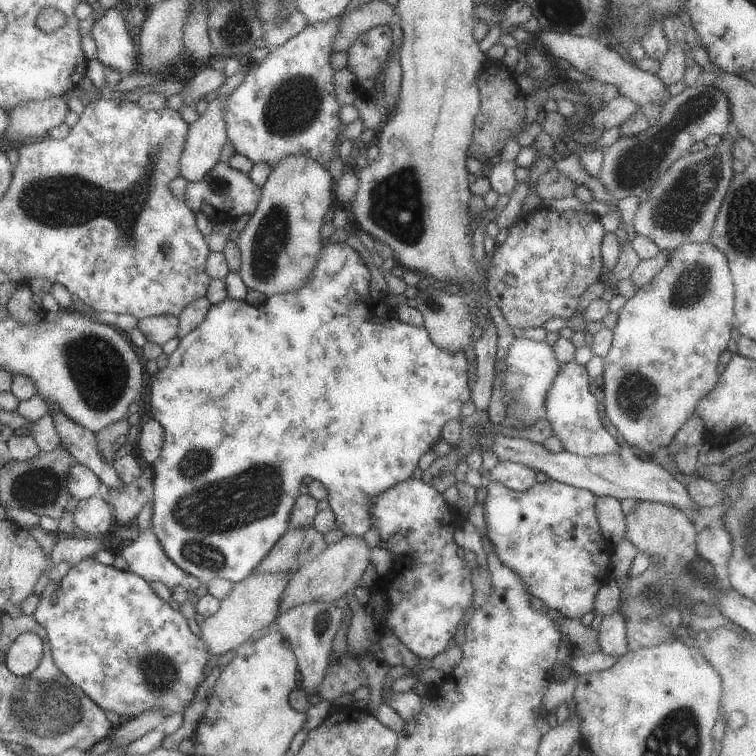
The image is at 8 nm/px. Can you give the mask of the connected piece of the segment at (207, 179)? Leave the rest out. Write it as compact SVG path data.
M219 161L204 178L196 182L188 181L182 200L195 214L204 214L213 224L232 222L240 216L251 216L256 212L262 196L262 188L256 186L246 171L234 170Z

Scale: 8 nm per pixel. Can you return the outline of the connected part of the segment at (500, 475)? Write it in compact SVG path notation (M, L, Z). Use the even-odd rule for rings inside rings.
M497 462L489 473L490 480L502 482L506 488L522 493L528 492L532 486L537 484L536 470L518 462Z

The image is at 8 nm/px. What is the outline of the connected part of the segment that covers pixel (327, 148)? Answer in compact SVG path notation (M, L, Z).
M342 15L332 18L328 24L306 26L300 34L290 38L282 46L271 48L264 60L246 69L244 82L228 96L224 104L224 124L227 126L227 140L232 142L236 152L250 158L252 164L264 162L268 166L276 166L282 158L290 154L306 154L328 169L332 156L338 156L336 142L342 142L343 125L338 120L340 104L334 93L335 70L330 66L333 56L332 42L336 38L336 30Z

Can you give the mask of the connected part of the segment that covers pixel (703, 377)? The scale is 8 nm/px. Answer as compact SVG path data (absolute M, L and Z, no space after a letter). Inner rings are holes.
M684 243L678 246L675 250L670 251L670 259L668 263L653 280L648 282L648 285L639 288L633 298L628 301L618 301L615 305L618 313L618 324L613 330L613 342L608 354L604 359L604 374L602 378L604 382L601 384L600 397L604 404L604 417L612 422L612 426L622 435L622 438L629 445L629 448L638 454L649 453L652 454L658 448L668 447L672 442L672 438L676 436L678 430L684 426L684 422L694 415L698 404L702 398L706 398L716 382L718 382L721 365L719 358L721 354L727 350L728 342L732 338L732 329L734 328L734 304L736 300L734 297L734 284L732 276L730 275L729 263L726 256L709 243Z

